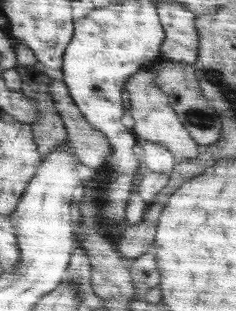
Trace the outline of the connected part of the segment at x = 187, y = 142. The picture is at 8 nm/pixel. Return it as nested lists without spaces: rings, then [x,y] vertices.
[[[160,56],[155,58],[153,62],[149,62],[149,64],[143,64],[139,68],[139,72],[135,72],[127,80],[127,84],[125,84],[131,103],[131,109],[129,109],[128,113],[135,121],[132,132],[138,138],[148,140],[152,143],[160,143],[180,160],[193,160],[193,158],[200,156],[200,153],[203,151],[201,145],[192,137],[177,116],[175,110],[171,108],[169,96],[165,92],[161,92],[161,86],[155,86],[155,75],[157,75],[159,63],[163,59],[165,57]]]

